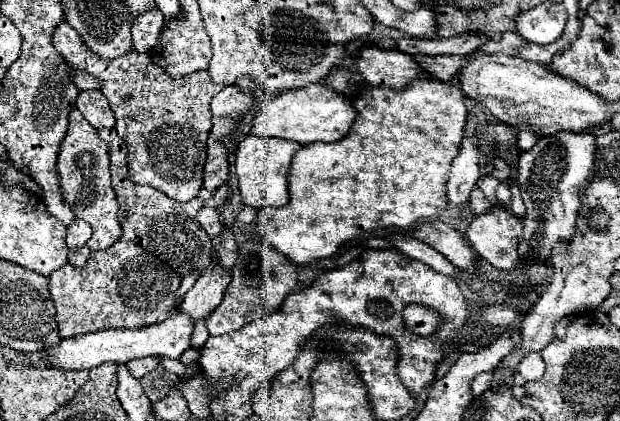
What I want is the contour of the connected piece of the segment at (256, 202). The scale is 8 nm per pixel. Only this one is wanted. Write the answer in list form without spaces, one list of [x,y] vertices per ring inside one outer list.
[[[246,136],[236,150],[236,174],[238,174],[238,188],[242,202],[254,208],[278,208],[288,202],[288,172],[294,154],[302,148],[294,140],[278,140],[278,138],[264,138],[264,136]]]

